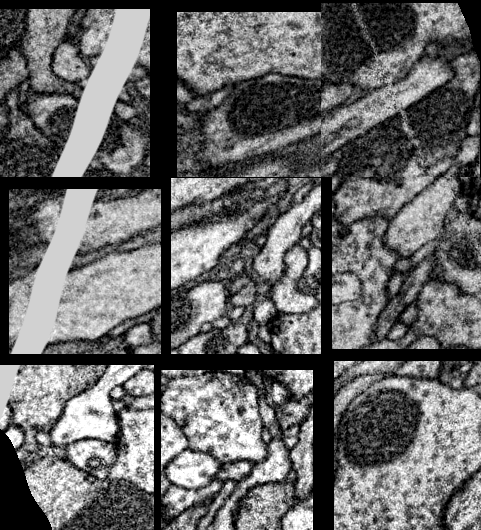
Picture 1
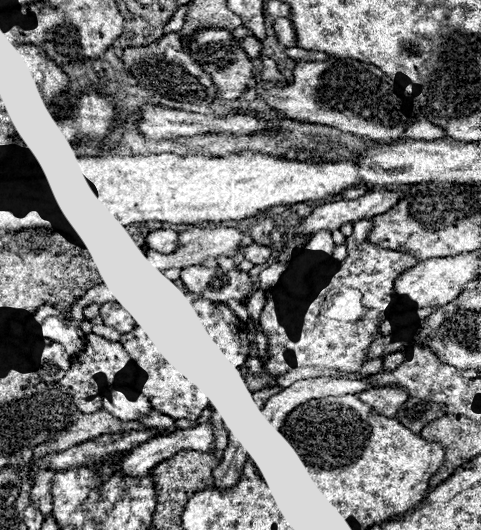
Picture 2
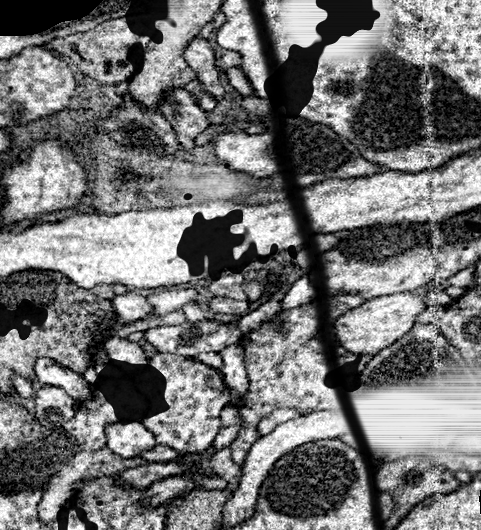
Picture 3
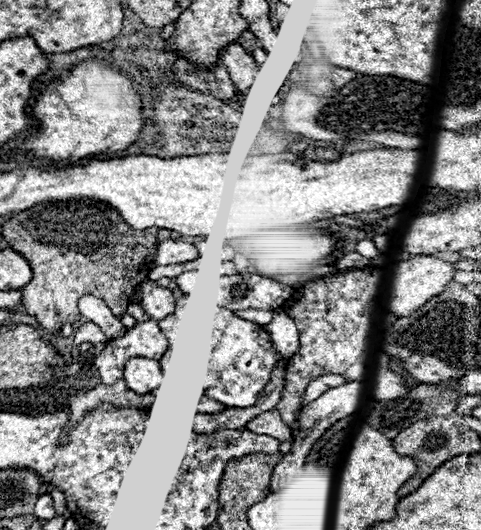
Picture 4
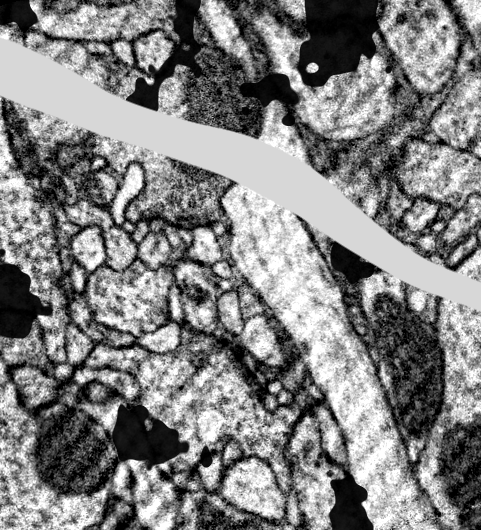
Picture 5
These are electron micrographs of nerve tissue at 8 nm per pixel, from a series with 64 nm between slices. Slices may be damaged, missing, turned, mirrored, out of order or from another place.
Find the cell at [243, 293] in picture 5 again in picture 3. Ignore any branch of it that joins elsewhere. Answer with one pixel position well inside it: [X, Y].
[230, 287]

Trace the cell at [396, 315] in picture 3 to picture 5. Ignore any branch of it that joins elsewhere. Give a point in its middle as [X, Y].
[249, 485]

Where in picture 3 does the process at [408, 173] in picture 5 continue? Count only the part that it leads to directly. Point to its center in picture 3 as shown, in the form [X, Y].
[163, 69]

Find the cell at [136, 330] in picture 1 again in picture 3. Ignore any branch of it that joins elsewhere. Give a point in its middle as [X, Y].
[131, 307]

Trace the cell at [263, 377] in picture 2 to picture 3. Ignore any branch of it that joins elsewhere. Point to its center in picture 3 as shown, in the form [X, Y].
[232, 424]

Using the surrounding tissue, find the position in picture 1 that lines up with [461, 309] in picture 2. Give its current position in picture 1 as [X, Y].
[450, 239]

